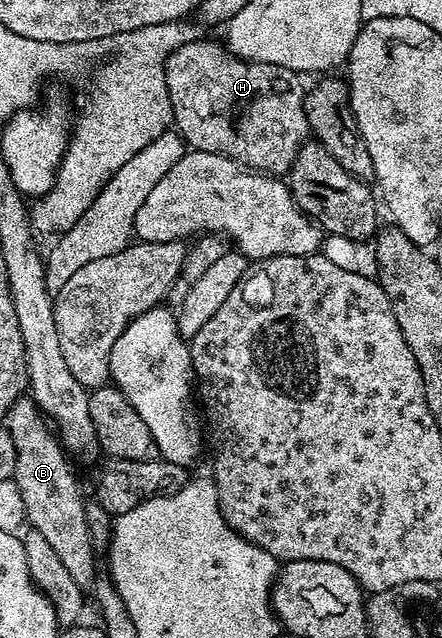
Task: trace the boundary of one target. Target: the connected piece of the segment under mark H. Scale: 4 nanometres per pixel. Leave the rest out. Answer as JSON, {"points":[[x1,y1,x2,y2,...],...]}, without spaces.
{"points":[[197,40,182,44,171,56,166,60,164,71,166,72,166,92,170,96,170,108,172,109,172,120,175,129,181,138,191,149,201,150,202,152,214,152,221,154,227,158,233,158,235,162,241,166,257,171,261,174,271,174,273,176,284,176,291,171,300,147,309,141,310,131,308,129,308,121,306,120,306,108,304,107,304,95,306,86,303,86,301,75,290,68,282,68,278,64,266,64,265,62,248,62,245,58,237,58,235,54,228,53,223,45,220,46,216,42,204,42,205,40]]}

